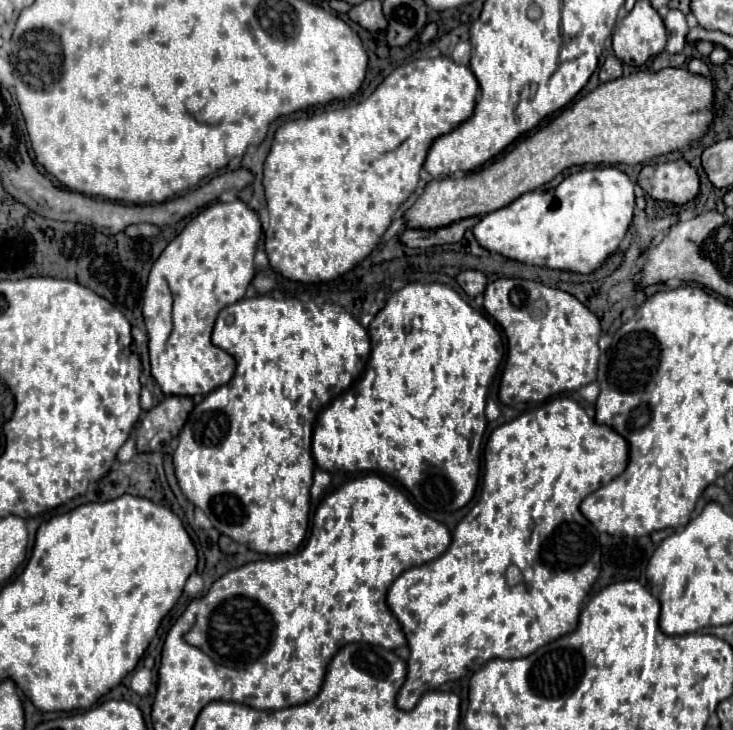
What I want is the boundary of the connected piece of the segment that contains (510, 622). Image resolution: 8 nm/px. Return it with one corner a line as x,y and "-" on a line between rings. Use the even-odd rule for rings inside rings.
552,398
546,404
538,406
532,412
522,414
520,418
498,426
484,448
484,478
482,478
482,492
480,498
476,502
476,506
458,522
456,530
452,532
452,544
450,548
436,560
408,568
406,572
402,572
390,586
386,602
390,612
396,616
396,620
402,626
402,632
406,636
408,648
410,648
410,656
408,656
408,676
404,686
400,688
398,696
396,696
396,706
400,710
412,710
414,704
420,700
420,696
426,692
426,688
438,688
440,684
448,682
448,680
458,680
474,670
478,670
482,664
486,664
492,658
504,658
504,660
514,660
514,658
526,658
532,652
536,652
538,648
542,648
544,644
564,636
566,632
572,632
578,626
578,612
582,608
582,602
588,594
588,590
592,588
596,576
598,576
598,568
590,568
590,564
582,564
582,568
574,568
574,572
550,572
550,568
546,568
546,564
542,564
542,560
538,560
538,552
534,552
534,548
530,548
530,536
534,536
534,528
546,528
546,520
550,520
550,516
558,516
558,520
578,520
578,524
582,524
582,512
578,510
578,498
586,498
588,494
596,492
600,486
608,484
610,480
614,480
616,476
620,476
624,472
628,464
628,444
626,440
622,440
622,436
618,436
612,428
600,426
596,424
592,418
586,416
586,412
580,408
578,402
574,402
572,398
-
510,564
516,564
522,574
524,574
524,582
516,584
516,586
508,586
504,580
504,572

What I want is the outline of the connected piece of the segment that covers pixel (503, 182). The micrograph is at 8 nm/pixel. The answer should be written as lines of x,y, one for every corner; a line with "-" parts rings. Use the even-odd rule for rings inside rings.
664,68
660,72
636,72
628,78
618,78
600,84
584,98
570,104
562,110
554,120
550,120
544,128
538,128
532,136
518,142
506,156
492,162
486,168
476,172
468,172
454,178
430,180
418,196
418,200
402,214
408,228
420,230
436,230
442,226
450,226
462,218
484,216
498,208
508,206
516,198
526,192
532,192
552,178
556,178
562,170
576,164
640,164
648,158
668,154
680,150
694,140
702,138
712,126
716,106
710,104
714,100
714,84
704,76
694,76
686,68

